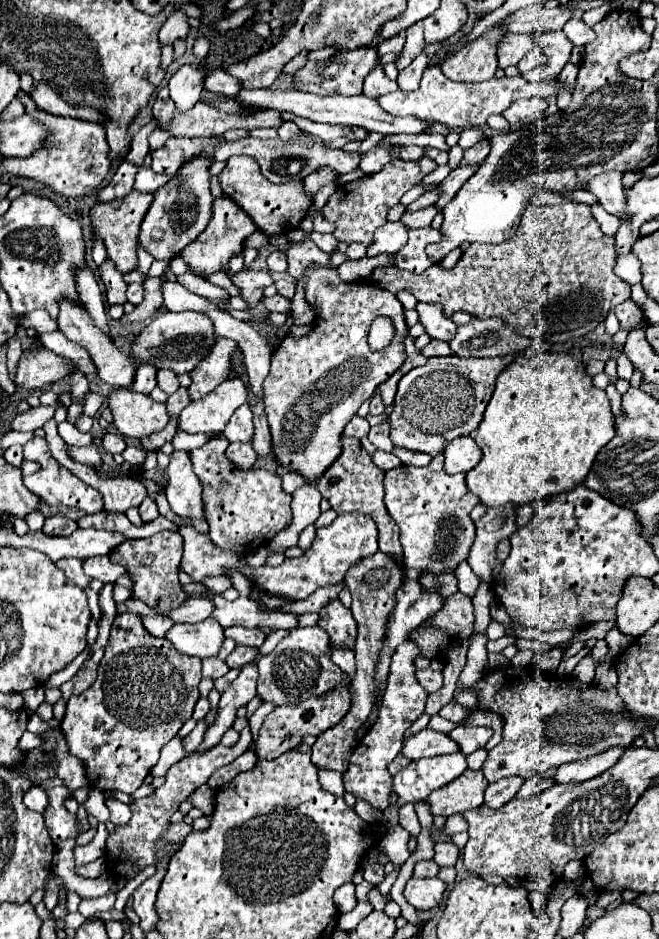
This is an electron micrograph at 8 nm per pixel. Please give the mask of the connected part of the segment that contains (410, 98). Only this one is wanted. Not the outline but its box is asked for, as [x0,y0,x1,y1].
[377,67,559,129]

